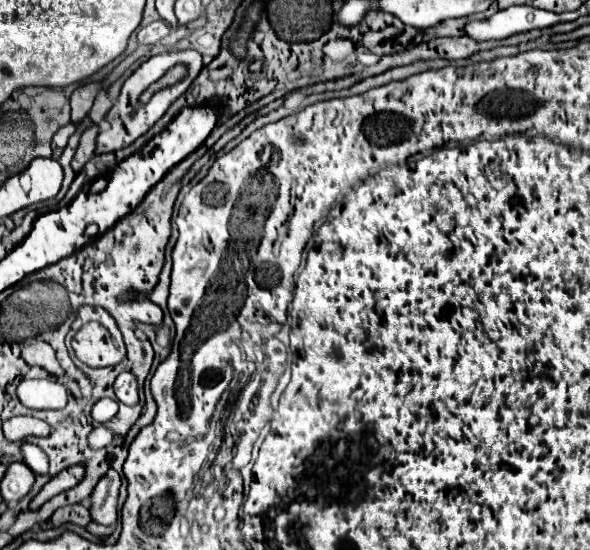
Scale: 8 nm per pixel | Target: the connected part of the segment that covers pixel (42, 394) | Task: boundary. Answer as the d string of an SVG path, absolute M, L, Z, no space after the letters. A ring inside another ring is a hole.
M23 380L17 386L19 400L33 410L49 410L47 406L63 406L67 404L67 390L59 382L51 380Z

